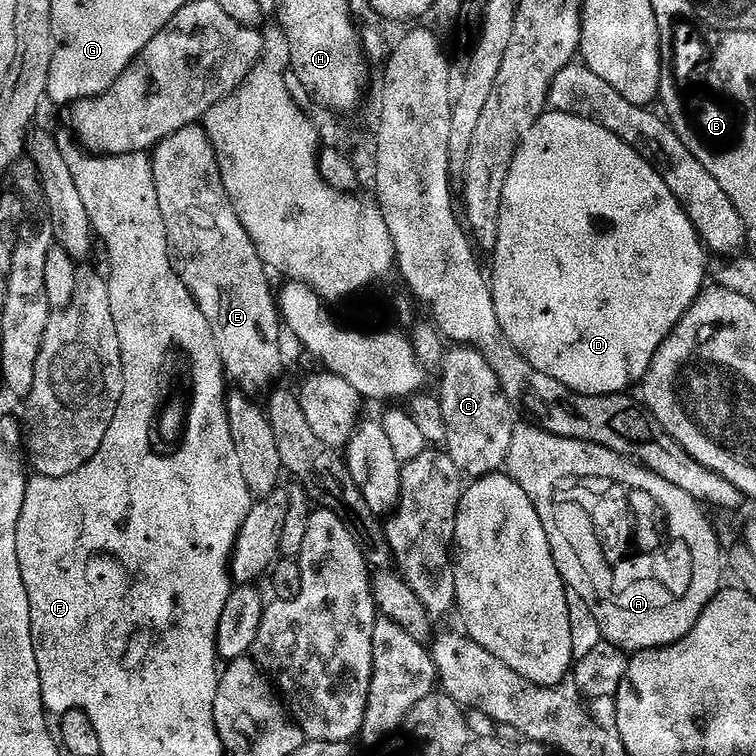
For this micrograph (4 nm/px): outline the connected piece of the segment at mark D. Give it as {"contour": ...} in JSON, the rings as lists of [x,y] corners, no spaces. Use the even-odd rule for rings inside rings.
{"contour":[[[545,111],[543,116],[538,118],[538,122],[534,122],[534,126],[524,136],[523,142],[518,146],[518,150],[514,154],[514,162],[510,166],[510,170],[506,174],[506,186],[502,190],[502,206],[500,207],[500,217],[498,218],[498,242],[496,243],[495,252],[491,253],[492,272],[490,270],[490,283],[492,286],[492,297],[494,298],[494,310],[498,314],[498,322],[502,326],[502,330],[506,334],[506,338],[510,338],[510,342],[514,342],[514,346],[520,351],[530,362],[530,366],[534,366],[534,370],[542,370],[542,374],[550,374],[550,378],[554,378],[558,382],[562,382],[562,386],[566,386],[570,390],[574,390],[583,396],[614,396],[624,394],[629,391],[631,384],[639,385],[644,379],[646,370],[650,366],[650,362],[654,358],[654,354],[662,346],[664,339],[674,330],[674,326],[678,326],[678,322],[688,313],[690,306],[698,299],[701,292],[706,287],[706,277],[709,275],[710,268],[706,263],[704,265],[704,256],[706,257],[706,249],[700,243],[700,236],[694,230],[694,226],[690,222],[690,218],[686,214],[686,210],[678,202],[678,198],[674,198],[674,194],[670,190],[670,186],[666,186],[666,182],[653,168],[649,160],[639,156],[636,151],[626,142],[622,142],[622,138],[618,138],[614,134],[610,134],[610,130],[606,130],[602,126],[598,126],[594,122],[590,122],[581,116],[571,116],[565,112]]]}

